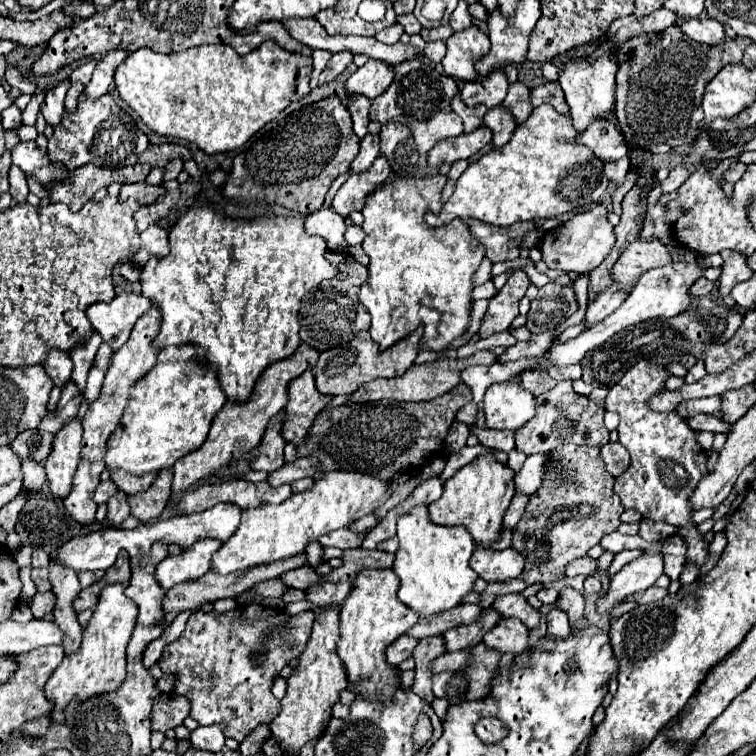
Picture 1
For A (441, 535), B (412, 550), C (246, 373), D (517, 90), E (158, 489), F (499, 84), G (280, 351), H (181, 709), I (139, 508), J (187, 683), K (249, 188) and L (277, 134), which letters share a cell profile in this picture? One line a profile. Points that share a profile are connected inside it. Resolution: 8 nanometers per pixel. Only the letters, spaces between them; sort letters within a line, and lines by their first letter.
A B
C G
D
E I
F
H
J
K L

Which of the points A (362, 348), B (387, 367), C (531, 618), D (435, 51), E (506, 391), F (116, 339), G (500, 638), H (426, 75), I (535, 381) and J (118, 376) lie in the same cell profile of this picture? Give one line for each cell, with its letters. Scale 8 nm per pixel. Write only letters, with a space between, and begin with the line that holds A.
A B
C
D
E
F
G
H
I
J

